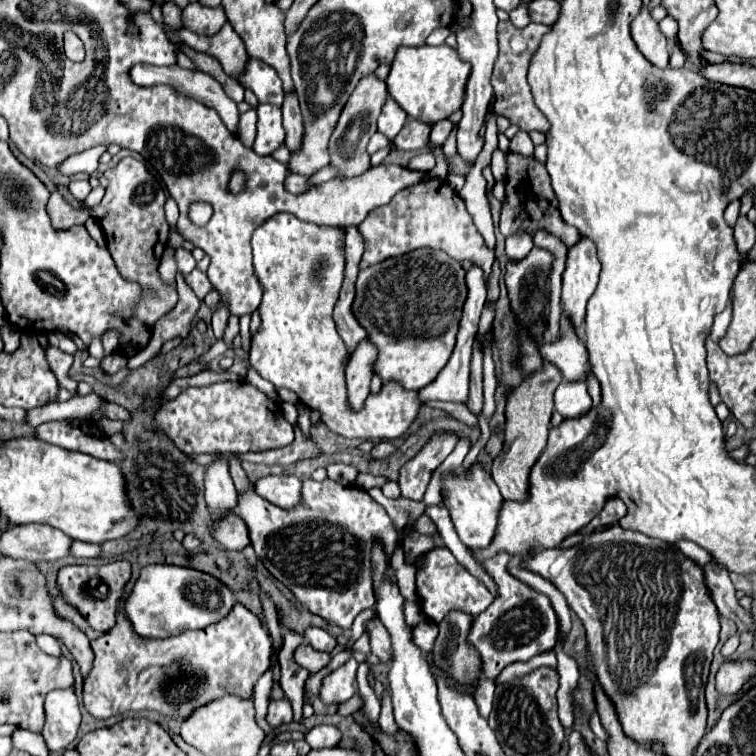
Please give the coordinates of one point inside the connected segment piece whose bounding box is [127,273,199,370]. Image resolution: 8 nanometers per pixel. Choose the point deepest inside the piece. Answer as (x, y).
(177, 322)

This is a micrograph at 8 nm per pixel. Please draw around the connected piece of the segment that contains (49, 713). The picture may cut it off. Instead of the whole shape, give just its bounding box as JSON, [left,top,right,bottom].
[41,688,81,750]

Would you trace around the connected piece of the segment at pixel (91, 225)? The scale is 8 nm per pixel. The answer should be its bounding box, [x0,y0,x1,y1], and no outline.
[85,218,106,247]

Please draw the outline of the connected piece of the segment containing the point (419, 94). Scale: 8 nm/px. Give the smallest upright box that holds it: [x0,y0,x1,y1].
[385,44,469,124]

